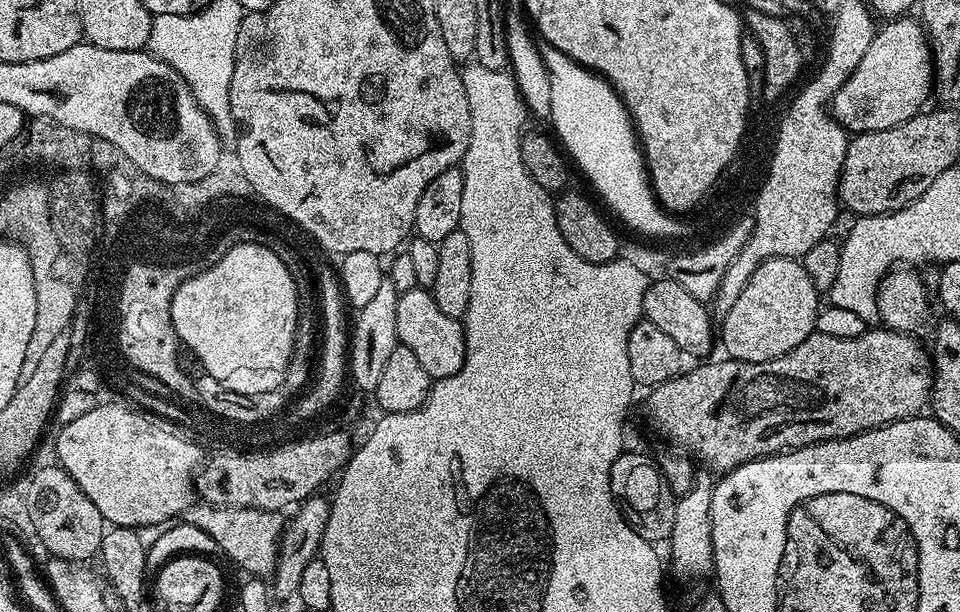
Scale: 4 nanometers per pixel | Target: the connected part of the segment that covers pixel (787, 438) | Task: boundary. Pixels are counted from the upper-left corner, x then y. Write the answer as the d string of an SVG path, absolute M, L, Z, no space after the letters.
M883 326L857 336L831 336L817 330L806 342L770 362L751 364L723 358L717 364L689 367L670 382L651 389L644 412L653 430L662 439L669 440L672 443L669 445L683 450L713 473L723 474L763 456L779 456L795 448L841 440L921 415L932 392L933 361L929 349L925 345L923 348L916 339L915 335Z

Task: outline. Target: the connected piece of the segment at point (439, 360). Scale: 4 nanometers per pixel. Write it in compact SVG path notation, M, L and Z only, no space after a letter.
M416 287L409 292L400 293L396 339L418 357L419 364L433 381L450 378L458 374L458 370L462 370L462 362L466 358L464 325L457 317L442 314L442 310L438 310L438 302L434 302L431 291Z

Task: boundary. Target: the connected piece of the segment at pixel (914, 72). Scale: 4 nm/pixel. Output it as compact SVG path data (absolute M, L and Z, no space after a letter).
M892 18L885 26L877 27L874 42L870 42L870 50L858 62L858 70L846 78L844 85L834 94L830 111L837 122L849 133L873 132L874 130L890 130L890 126L898 126L910 118L919 116L924 104L934 92L934 69L932 66L932 49L928 46L928 38L924 34L924 25L919 19Z

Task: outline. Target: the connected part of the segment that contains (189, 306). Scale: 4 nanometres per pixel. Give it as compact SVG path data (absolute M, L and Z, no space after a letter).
M239 244L234 246L234 250L230 250L214 266L197 271L189 280L183 280L180 283L172 299L172 321L181 345L187 351L189 348L200 359L201 366L205 368L203 371L215 380L227 382L235 372L258 374L264 368L280 368L280 364L283 364L283 359L287 360L287 362L291 360L293 337L298 326L298 298L296 297L294 278L291 276L288 266L282 262L282 258L278 258L278 254L274 254L274 250L257 244Z

